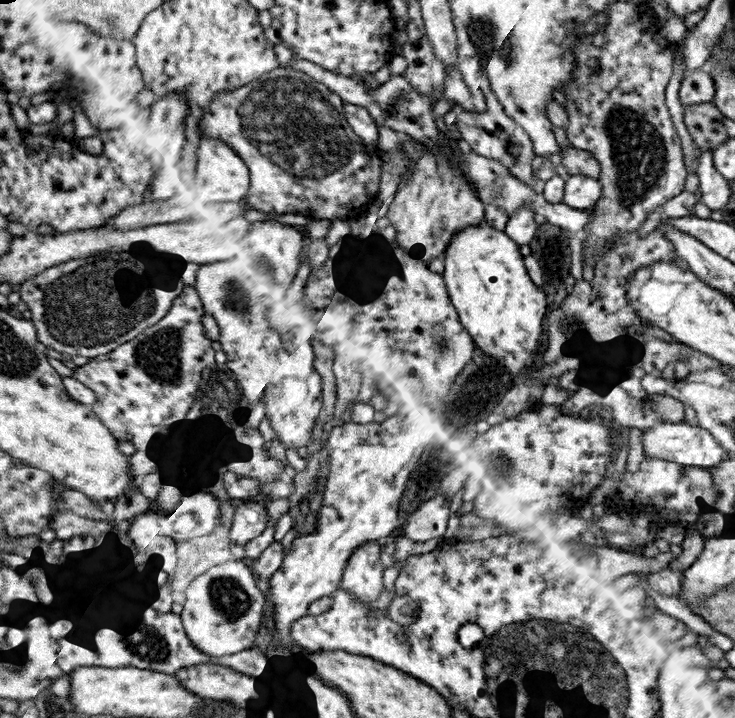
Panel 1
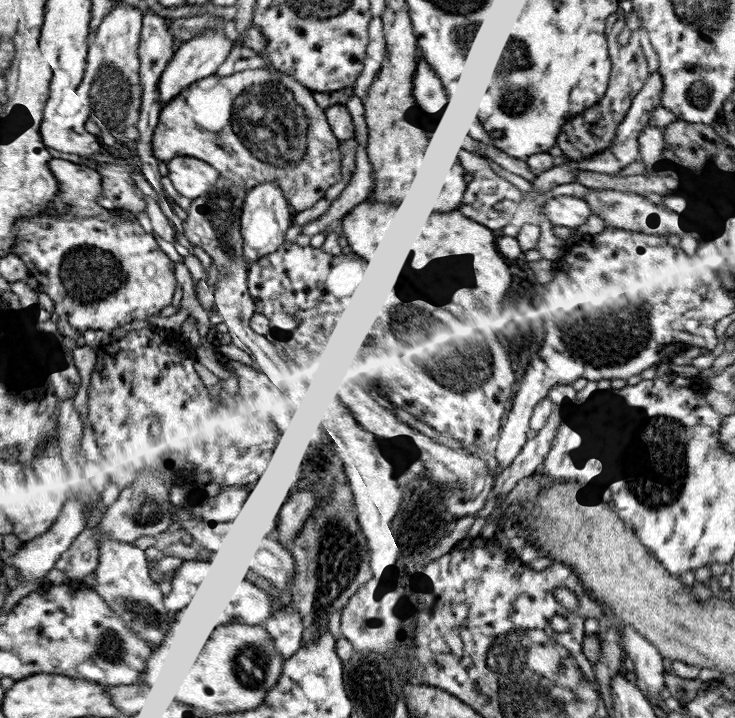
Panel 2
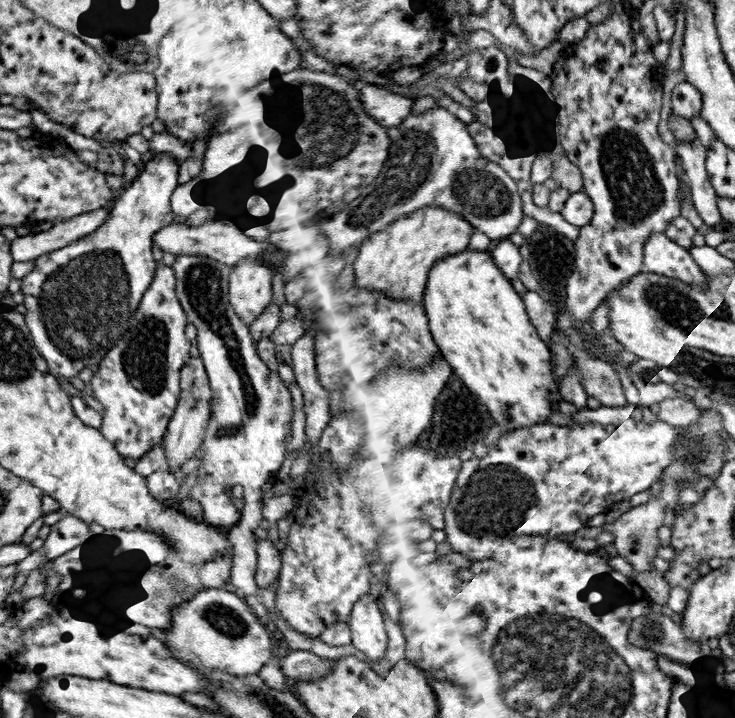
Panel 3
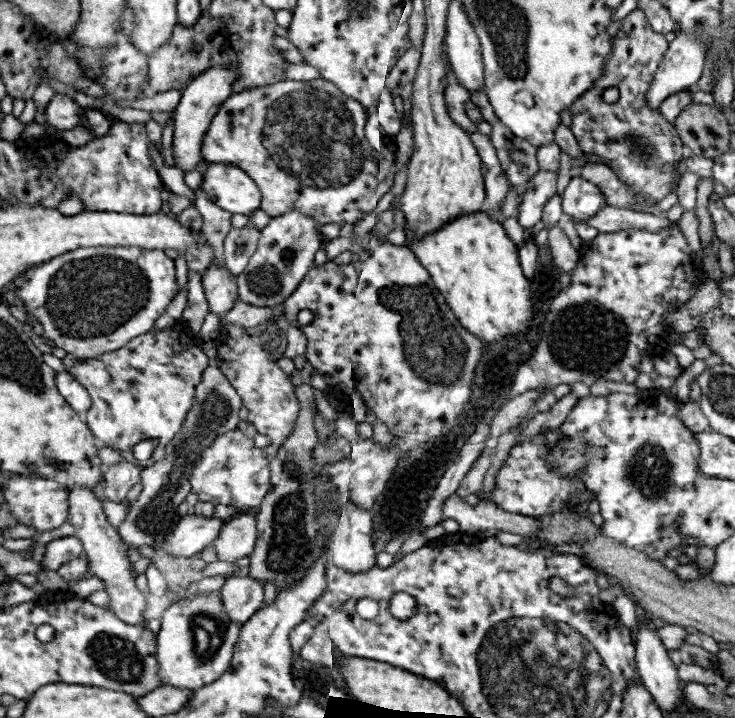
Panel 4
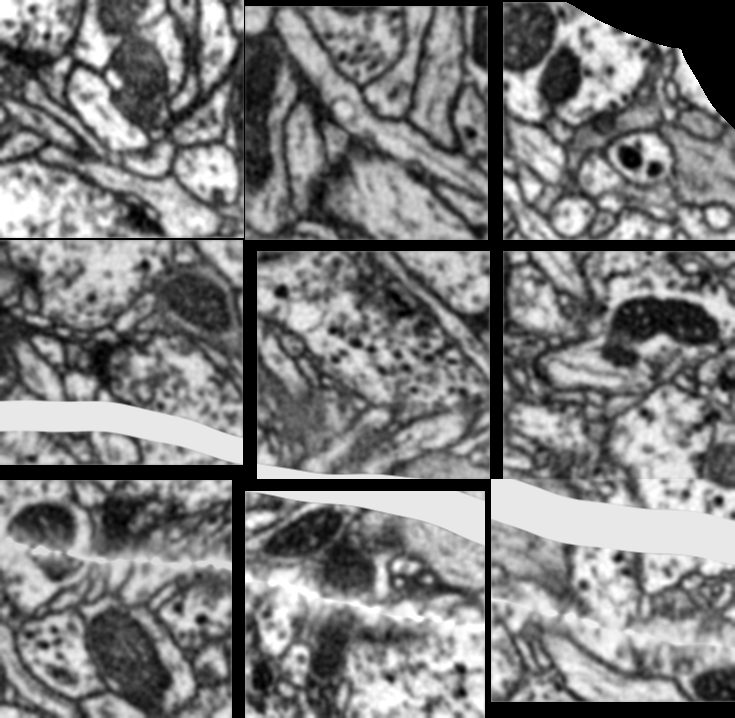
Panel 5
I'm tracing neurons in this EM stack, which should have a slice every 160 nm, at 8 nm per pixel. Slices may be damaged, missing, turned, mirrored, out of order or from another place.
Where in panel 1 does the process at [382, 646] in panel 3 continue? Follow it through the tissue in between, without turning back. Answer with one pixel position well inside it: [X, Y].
[363, 575]

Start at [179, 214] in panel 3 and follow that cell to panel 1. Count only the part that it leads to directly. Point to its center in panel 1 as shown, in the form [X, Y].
[181, 208]

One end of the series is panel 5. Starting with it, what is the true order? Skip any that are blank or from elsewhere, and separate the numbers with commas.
5, 2, 4, 1, 3

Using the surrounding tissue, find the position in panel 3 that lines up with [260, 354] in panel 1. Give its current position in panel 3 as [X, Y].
[231, 356]

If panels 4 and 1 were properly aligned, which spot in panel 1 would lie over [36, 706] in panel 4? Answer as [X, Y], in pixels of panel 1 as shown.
[64, 696]

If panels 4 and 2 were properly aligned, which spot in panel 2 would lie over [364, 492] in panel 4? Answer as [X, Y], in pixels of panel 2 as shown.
[398, 490]

